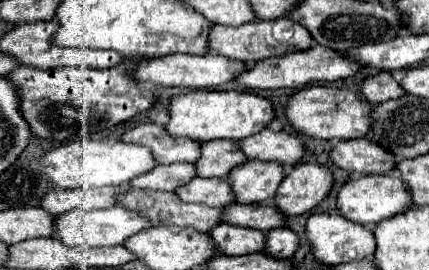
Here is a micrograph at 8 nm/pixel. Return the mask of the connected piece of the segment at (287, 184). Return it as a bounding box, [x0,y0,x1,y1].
[273,163,333,217]

